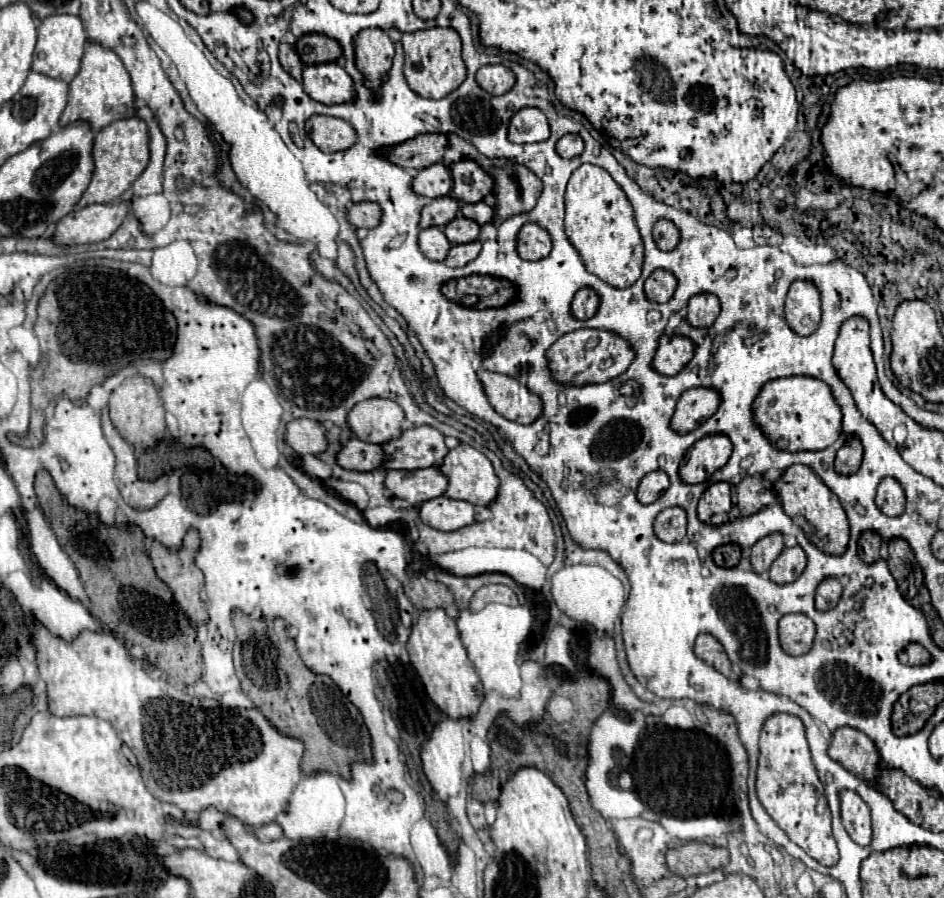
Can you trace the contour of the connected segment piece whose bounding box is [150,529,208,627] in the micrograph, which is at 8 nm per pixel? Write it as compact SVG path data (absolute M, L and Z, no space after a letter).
M190 529L184 537L184 545L178 553L166 549L164 545L160 545L158 541L154 541L150 545L150 559L154 563L154 569L156 569L156 575L172 589L172 595L176 599L176 603L180 605L180 609L186 613L186 617L198 627L198 625L204 625L208 623L208 611L206 611L206 603L202 601L200 593L202 593L202 587L204 587L204 575L202 571L196 567L194 563L194 557L200 549L200 537L198 537L198 531L196 529Z

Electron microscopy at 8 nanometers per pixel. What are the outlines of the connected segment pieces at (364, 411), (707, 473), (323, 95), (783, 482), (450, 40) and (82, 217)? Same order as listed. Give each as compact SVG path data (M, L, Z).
M366 399L350 409L346 423L350 431L366 443L386 443L400 435L404 411L392 399Z
M708 435L688 449L686 463L680 465L680 479L684 483L708 481L714 471L728 463L730 455L732 443L726 435Z
M338 63L306 65L302 73L304 91L320 103L346 103L356 97L350 75Z
M790 465L782 477L774 483L774 489L778 489L778 499L784 509L784 513L806 531L808 541L822 549L828 555L842 555L848 545L848 519L846 513L838 501L838 497L818 479L818 475L806 467L806 465Z
M434 27L414 33L402 33L402 45L406 53L404 77L416 95L426 99L442 99L458 89L460 83L466 79L466 65L460 55L462 41L454 29Z
M130 201L108 203L108 205L88 205L76 209L58 221L54 231L56 245L86 245L108 239L126 219L130 211Z

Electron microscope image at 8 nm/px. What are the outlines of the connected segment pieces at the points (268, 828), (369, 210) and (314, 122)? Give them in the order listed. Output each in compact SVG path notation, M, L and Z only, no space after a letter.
M268 823L268 825L264 825L264 827L254 829L254 835L256 835L260 841L274 841L274 839L282 837L282 829L280 829L280 825L276 825L276 823Z
M362 201L362 203L354 203L350 205L348 209L348 221L350 225L354 227L366 227L366 229L372 229L380 223L380 207L376 203L370 203L370 201Z
M312 115L306 121L306 133L324 153L344 151L356 141L356 131L346 121L328 115Z

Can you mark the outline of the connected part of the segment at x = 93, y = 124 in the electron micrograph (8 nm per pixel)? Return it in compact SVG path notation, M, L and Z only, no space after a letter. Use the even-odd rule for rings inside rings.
M88 41L84 57L82 57L82 69L70 83L68 105L66 105L58 125L66 127L68 123L86 121L86 123L90 123L90 129L94 133L98 133L100 129L104 129L112 121L134 117L134 115L136 115L134 91L132 91L130 75L124 69L124 63L120 61L120 57L114 51Z

